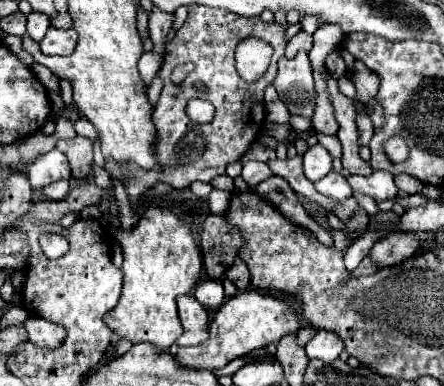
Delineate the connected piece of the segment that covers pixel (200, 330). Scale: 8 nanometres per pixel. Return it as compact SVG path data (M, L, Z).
M179 296L179 318L183 322L183 334L177 340L177 346L195 346L209 338L209 314L203 304L195 300L195 296Z

